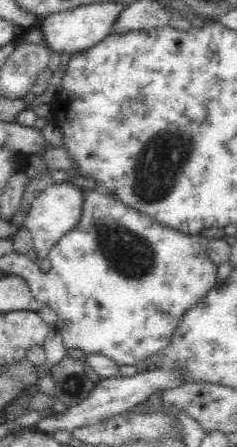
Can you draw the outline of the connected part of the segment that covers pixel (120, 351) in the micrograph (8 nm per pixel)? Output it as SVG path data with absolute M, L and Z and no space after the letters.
M89 189L83 191L83 205L81 205L81 219L77 221L77 225L73 226L57 243L50 249L48 253L51 263L51 269L47 273L47 277L25 277L31 293L41 306L49 307L55 311L57 315L57 323L55 327L57 332L62 336L65 348L79 349L87 354L100 354L109 359L113 359L119 366L139 366L142 360L160 354L160 352L170 343L171 337L182 321L182 316L187 312L189 307L193 307L197 301L203 301L206 293L212 287L215 287L217 281L217 267L207 255L208 238L199 235L189 235L176 229L171 229L166 225L157 223L148 215L139 213L135 208L130 208L122 201L115 198L111 193L100 189Z

